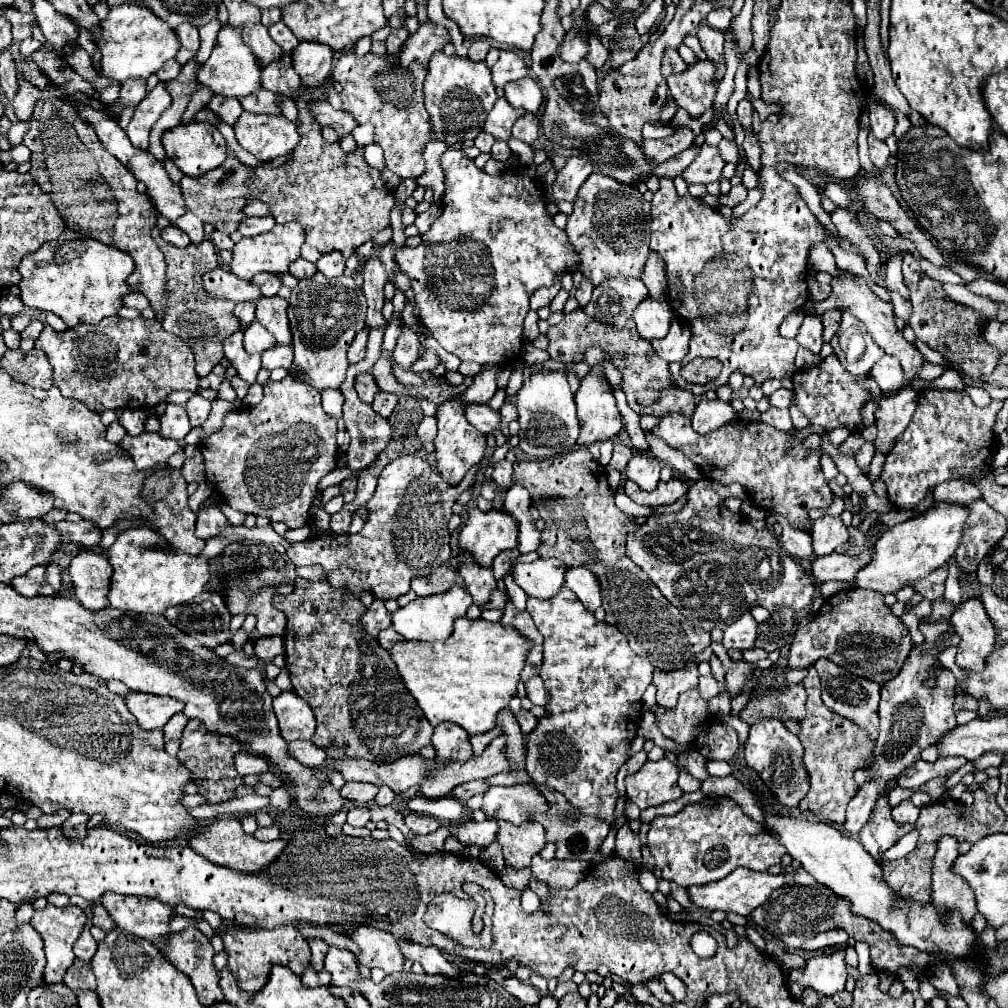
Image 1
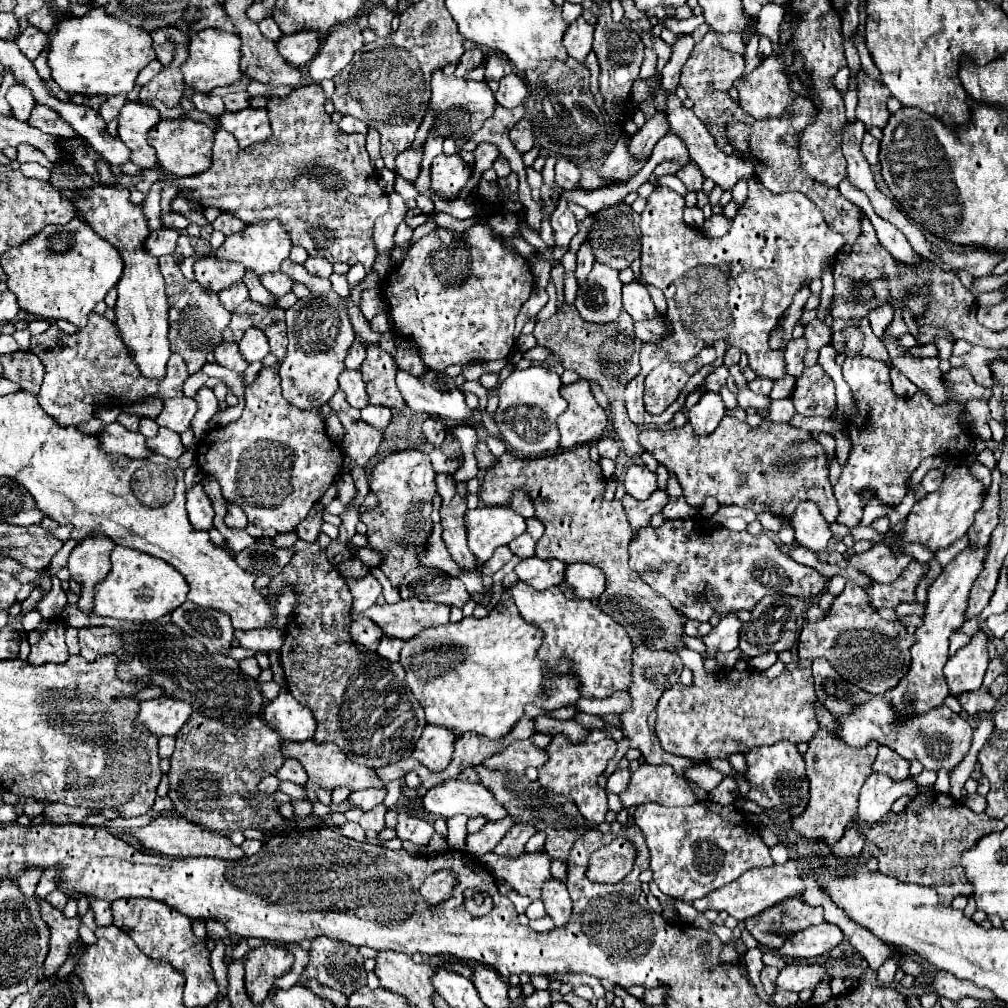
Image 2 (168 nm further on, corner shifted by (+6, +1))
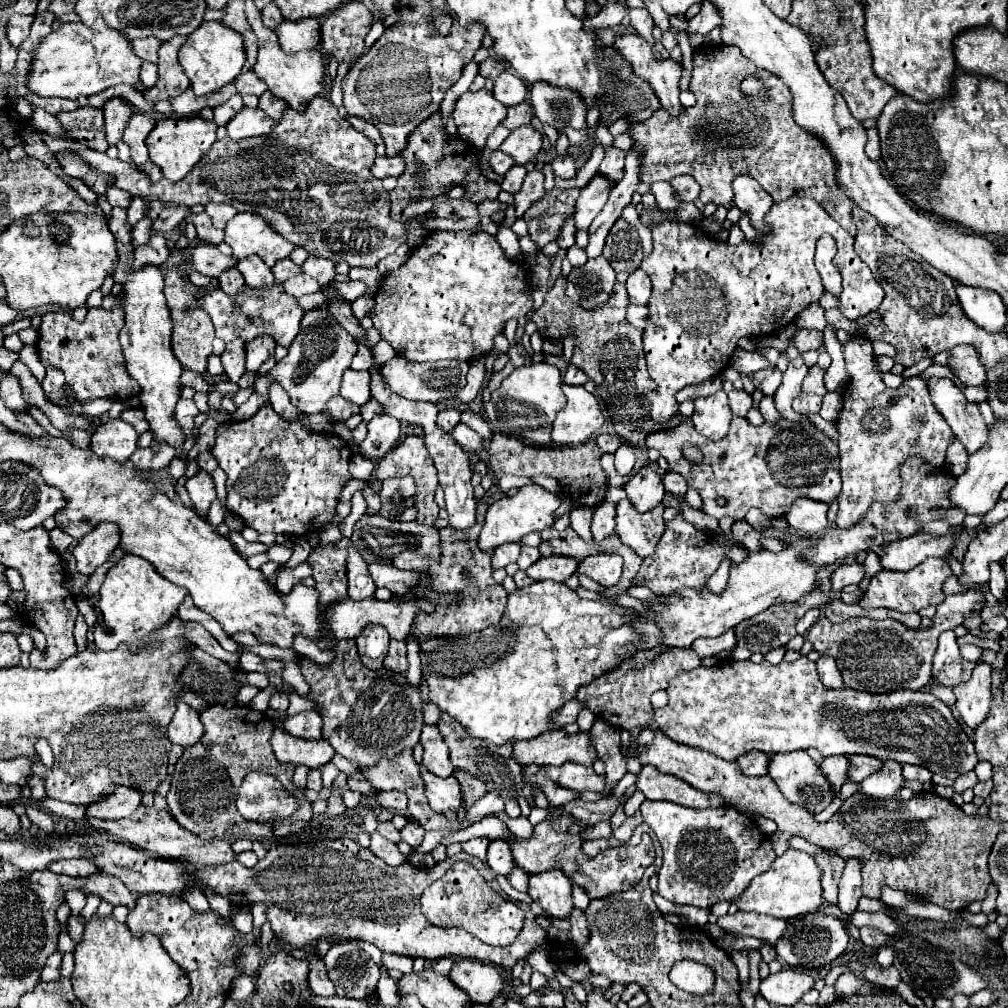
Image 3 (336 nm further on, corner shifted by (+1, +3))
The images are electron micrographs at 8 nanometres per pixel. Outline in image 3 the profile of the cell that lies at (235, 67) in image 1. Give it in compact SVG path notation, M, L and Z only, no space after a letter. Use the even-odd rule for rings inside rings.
M204 21L194 33L188 35L186 43L178 51L178 61L184 67L194 93L200 97L200 95L218 91L222 85L234 81L240 75L240 71L242 71L242 67L246 63L244 41L242 41L240 33L232 31L224 23Z

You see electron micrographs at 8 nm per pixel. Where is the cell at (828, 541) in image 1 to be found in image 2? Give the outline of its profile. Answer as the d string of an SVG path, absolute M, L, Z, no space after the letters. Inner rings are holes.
M811 501L799 503L795 513L789 517L789 521L791 521L795 539L799 545L803 545L815 553L825 551L833 533L815 503L811 503Z

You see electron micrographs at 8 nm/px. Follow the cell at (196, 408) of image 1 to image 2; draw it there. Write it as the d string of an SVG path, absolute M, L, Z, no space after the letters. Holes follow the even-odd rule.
M191 397L165 399L163 409L155 421L161 427L167 427L175 433L183 433L185 429L189 429L189 423L191 423L195 413L197 413L197 403Z

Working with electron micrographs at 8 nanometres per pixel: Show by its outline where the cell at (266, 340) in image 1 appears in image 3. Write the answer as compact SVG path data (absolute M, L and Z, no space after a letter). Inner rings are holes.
M256 337L252 341L246 343L246 369L248 371L258 371L258 367L270 357L274 355L274 337Z

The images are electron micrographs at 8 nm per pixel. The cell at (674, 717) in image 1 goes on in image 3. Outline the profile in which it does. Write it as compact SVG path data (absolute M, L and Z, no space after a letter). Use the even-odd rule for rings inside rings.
M800 657L798 661L794 663L778 663L778 665L772 665L768 661L762 661L760 665L754 665L752 661L724 661L724 663L718 663L714 667L698 667L698 669L692 669L688 673L682 673L680 677L672 679L670 681L670 687L666 689L668 691L668 705L664 709L656 709L654 711L654 721L658 725L658 729L670 737L672 741L676 743L682 743L682 745L688 745L688 747L698 747L698 749L704 749L704 751L710 751L726 761L736 761L740 755L748 753L748 751L762 751L762 753L788 753L788 751L794 751L794 749L808 749L808 747L814 747L818 749L824 757L828 755L852 755L852 753L862 753L862 755L872 755L872 757L878 757L878 759L892 759L892 761L898 761L898 763L912 763L912 765L920 765L920 767L926 767L930 769L932 773L942 773L950 779L956 779L958 775L966 773L966 771L972 771L974 765L978 763L978 757L976 757L976 751L974 751L974 743L968 739L968 735L964 733L964 729L960 727L960 723L954 719L952 715L952 709L938 701L932 693L924 693L924 691L904 691L904 689L898 689L898 691L892 691L892 693L866 693L866 691L854 691L854 689L844 689L844 691L832 691L832 689L826 689L820 679L818 679L818 671L816 671L816 663L810 661L808 657Z

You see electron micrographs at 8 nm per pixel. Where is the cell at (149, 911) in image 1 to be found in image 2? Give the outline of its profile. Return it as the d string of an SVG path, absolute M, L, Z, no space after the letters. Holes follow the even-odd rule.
M117 899L113 901L113 917L115 925L125 931L145 955L149 955L151 959L165 959L185 975L185 1007L207 1007L217 997L217 983L209 965L207 939L195 937L191 919L187 915L173 911L171 907L165 907L165 903L157 903L155 899Z

